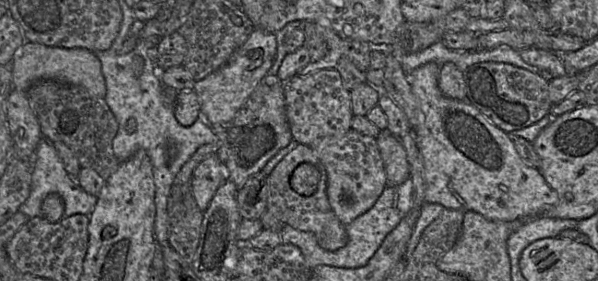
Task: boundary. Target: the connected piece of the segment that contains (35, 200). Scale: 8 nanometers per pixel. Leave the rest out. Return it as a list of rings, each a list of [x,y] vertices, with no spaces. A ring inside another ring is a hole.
[[[42,137],[32,157],[30,194],[27,200],[20,205],[18,210],[29,218],[42,216],[42,202],[49,193],[53,192],[58,193],[64,200],[64,217],[69,217],[74,214],[89,215],[97,202],[96,196],[83,190],[77,183],[77,180],[66,172],[53,143]]]

